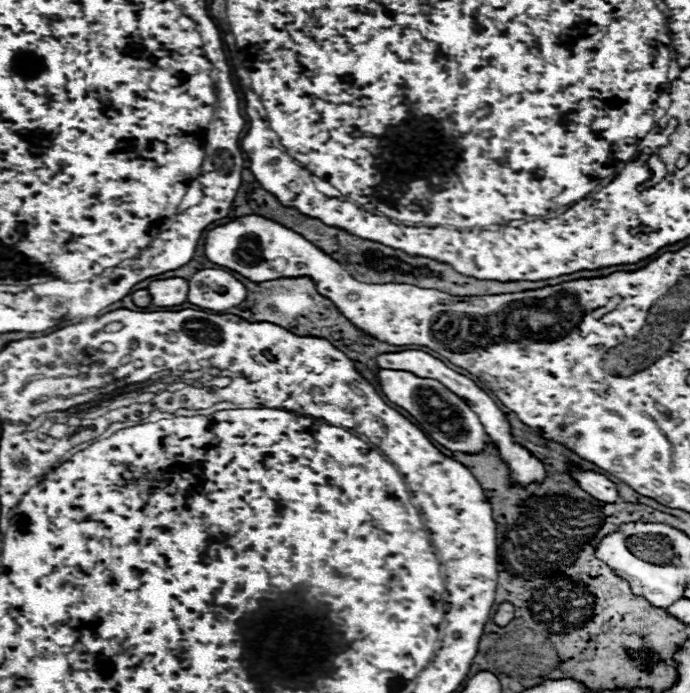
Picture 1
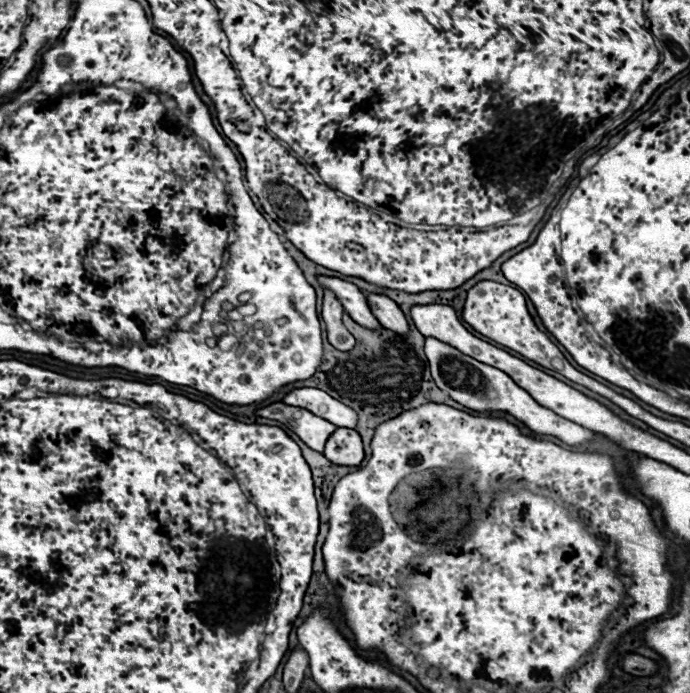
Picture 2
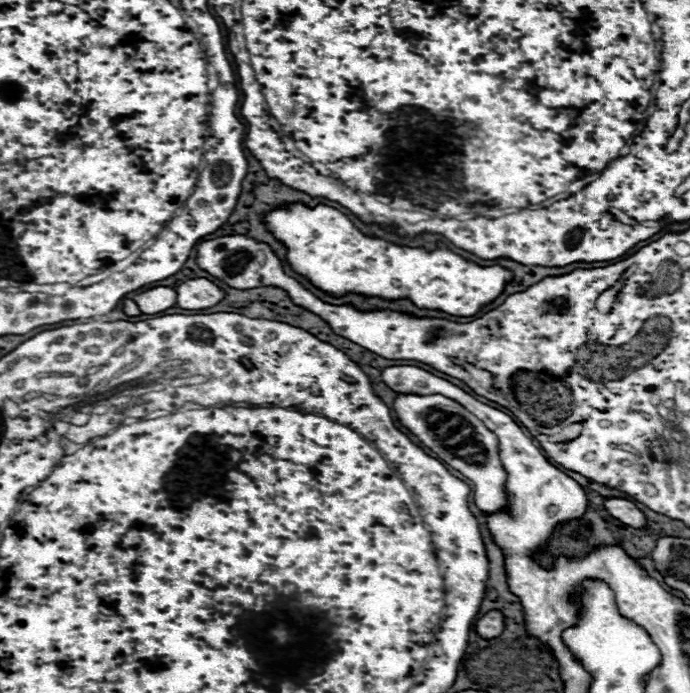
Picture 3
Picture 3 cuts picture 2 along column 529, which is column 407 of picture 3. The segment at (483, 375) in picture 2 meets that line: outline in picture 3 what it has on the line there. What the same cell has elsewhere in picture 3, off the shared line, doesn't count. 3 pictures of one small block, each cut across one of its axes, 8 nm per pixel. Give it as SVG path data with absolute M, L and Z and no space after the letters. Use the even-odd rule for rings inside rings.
M396 394L394 410L398 414L398 420L432 452L436 452L442 462L460 470L474 482L474 500L480 510L492 514L502 508L502 504L506 502L506 472L498 456L498 438L476 416L472 416L472 412L468 412L462 404L456 404L456 400L448 400L440 394Z

